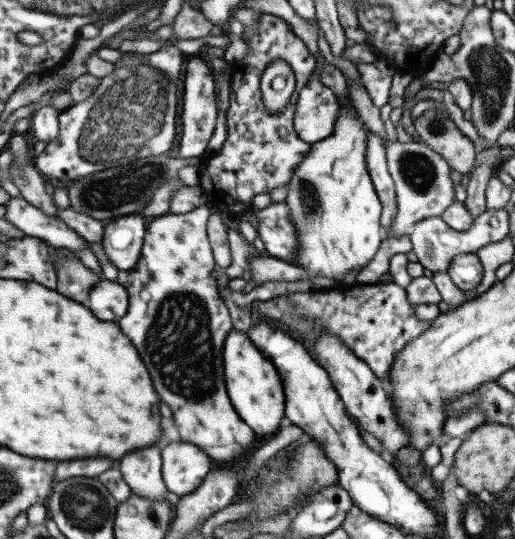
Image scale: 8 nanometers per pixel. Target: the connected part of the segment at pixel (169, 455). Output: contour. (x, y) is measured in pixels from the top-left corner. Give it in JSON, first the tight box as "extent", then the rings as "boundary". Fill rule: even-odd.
{"extent":[160,442,210,498],"boundary":[[[173,442],[160,452],[161,478],[170,496],[180,498],[196,489],[210,472],[210,457],[196,445]]]}

